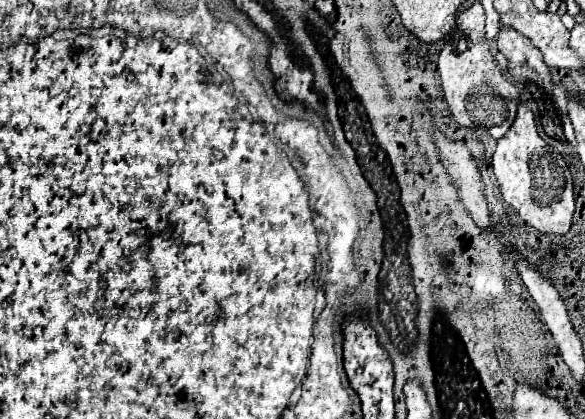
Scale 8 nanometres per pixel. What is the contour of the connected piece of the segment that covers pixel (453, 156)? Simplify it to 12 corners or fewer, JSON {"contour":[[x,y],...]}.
{"contour":[[436,134],[440,160],[480,228],[490,228],[478,166],[464,144]]}

